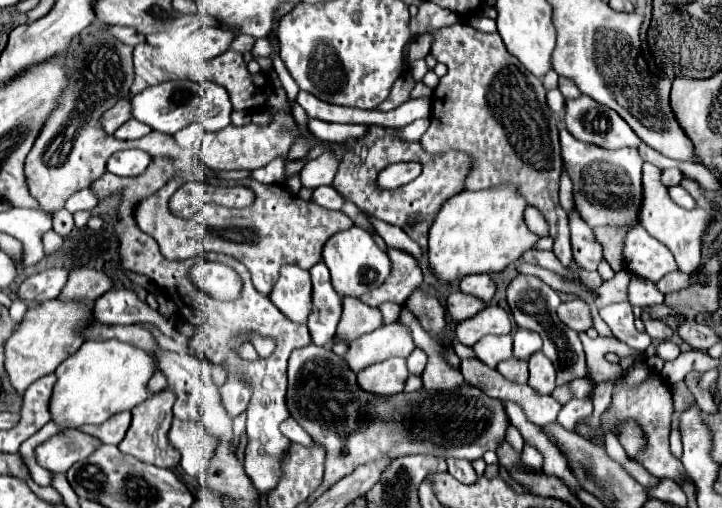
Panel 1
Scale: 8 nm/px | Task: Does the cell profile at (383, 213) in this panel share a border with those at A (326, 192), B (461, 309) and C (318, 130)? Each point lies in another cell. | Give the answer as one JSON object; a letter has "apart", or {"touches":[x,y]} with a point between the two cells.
{"A":{"touches":[339,192]},"B":"apart","C":{"touches":[357,137]}}

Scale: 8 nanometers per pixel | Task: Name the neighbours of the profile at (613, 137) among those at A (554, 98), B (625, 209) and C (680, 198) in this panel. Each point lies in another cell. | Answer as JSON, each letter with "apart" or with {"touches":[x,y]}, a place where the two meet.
{"A":{"touches":[563,109]},"B":{"touches":[594,143]},"C":"apart"}

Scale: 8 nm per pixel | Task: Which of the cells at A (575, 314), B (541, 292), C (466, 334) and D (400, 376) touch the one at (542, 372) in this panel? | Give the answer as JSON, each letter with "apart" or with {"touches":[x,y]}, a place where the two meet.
{"A":"apart","B":{"touches":[550,360]},"C":"apart","D":"apart"}

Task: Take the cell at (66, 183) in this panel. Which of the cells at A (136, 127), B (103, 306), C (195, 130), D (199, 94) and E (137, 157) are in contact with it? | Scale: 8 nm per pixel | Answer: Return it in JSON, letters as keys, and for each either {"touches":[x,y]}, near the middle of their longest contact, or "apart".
{"A":{"touches":[130,139]},"B":"apart","C":{"touches":[175,142]},"D":{"touches":[162,132]},"E":{"touches":[126,149]}}

